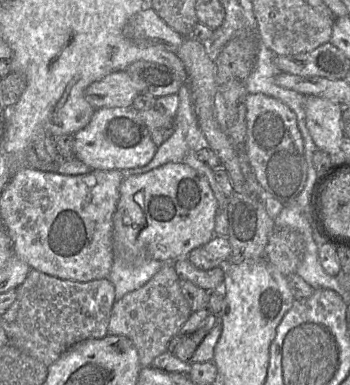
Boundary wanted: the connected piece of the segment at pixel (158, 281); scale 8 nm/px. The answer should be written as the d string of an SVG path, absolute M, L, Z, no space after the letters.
M173 263L163 267L141 288L127 293L113 304L108 335L122 335L135 345L142 367L150 367L153 360L167 351L170 340L192 314L185 299Z

